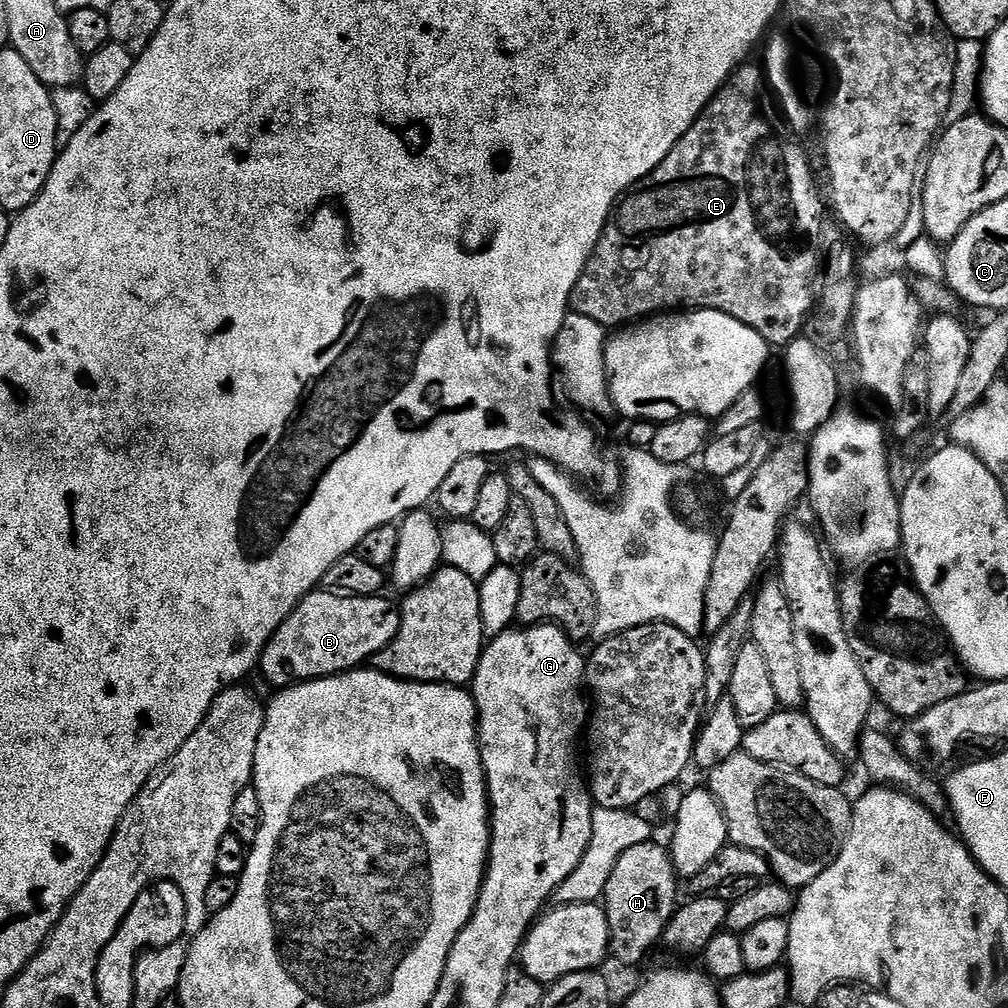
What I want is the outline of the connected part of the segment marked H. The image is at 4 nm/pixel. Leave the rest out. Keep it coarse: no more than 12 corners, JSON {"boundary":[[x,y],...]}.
{"boundary":[[672,854],[618,858],[602,897],[611,959],[632,968],[678,909]]}

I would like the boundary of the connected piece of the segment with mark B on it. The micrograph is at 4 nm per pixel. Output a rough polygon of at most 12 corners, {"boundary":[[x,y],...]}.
{"boundary":[[313,590],[260,655],[273,689],[359,669],[398,634],[379,596]]}

